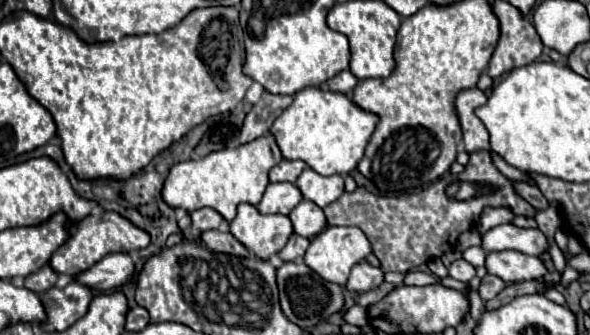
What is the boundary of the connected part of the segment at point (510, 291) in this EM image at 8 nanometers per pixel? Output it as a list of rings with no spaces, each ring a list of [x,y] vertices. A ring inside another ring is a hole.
[[[537,280],[511,284],[511,286],[507,286],[499,296],[495,296],[495,298],[489,300],[489,302],[485,302],[485,310],[497,310],[497,308],[509,304],[509,302],[511,302],[513,298],[517,298],[517,296],[523,296],[523,294],[535,294],[535,292],[543,292],[541,282],[537,282]]]

